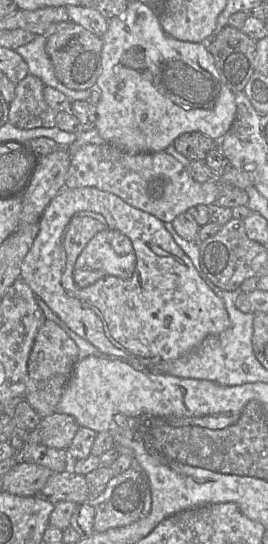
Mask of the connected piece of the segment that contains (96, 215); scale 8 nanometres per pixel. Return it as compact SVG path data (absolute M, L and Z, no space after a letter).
M64 187L52 199L40 218L39 233L24 258L21 277L72 331L90 342L103 355L124 360L138 371L152 371L161 362L174 360L189 353L199 346L206 337L220 334L230 325L222 299L215 295L203 281L190 258L176 244L163 223L154 215L129 205L110 192L95 187Z

